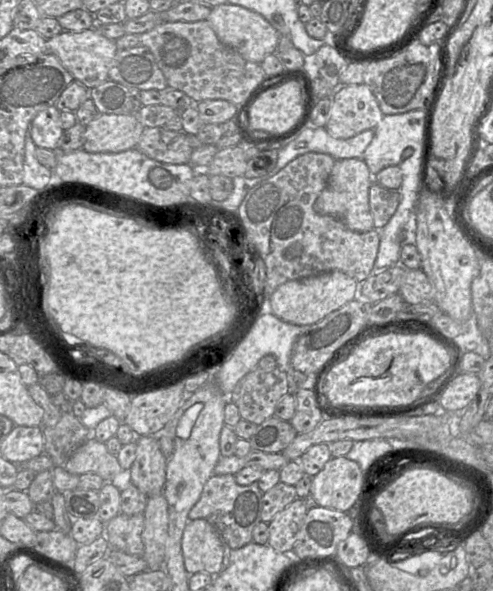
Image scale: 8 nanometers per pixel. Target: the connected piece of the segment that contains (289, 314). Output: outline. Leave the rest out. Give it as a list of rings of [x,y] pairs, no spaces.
[[[341,271],[290,280],[280,285],[266,300],[265,309],[284,322],[309,326],[322,320],[358,296],[360,283]]]

